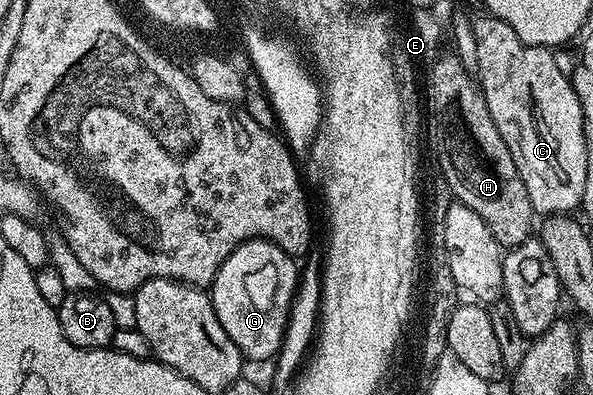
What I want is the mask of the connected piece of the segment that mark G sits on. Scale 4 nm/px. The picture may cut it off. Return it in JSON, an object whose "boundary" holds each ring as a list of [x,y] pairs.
{"boundary":[[[245,241],[237,245],[219,267],[211,296],[215,315],[239,347],[242,358],[272,362],[280,351],[293,293],[297,289],[299,265],[270,241]]]}

